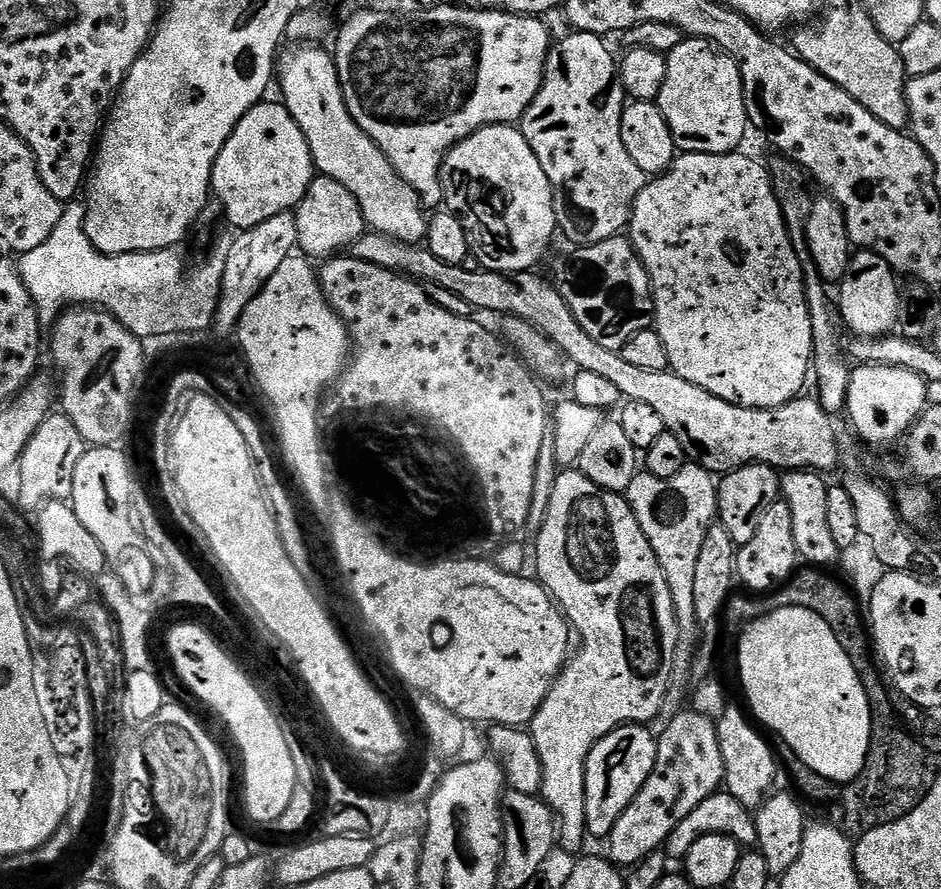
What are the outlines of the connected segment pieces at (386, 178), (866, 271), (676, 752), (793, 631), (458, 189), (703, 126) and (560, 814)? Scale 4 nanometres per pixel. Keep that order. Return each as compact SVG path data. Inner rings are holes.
M304 42L283 60L278 68L282 103L298 122L307 138L315 171L342 182L358 202L365 225L371 231L384 232L407 244L419 244L427 237L429 217L418 194L390 166L386 154L354 122L342 94L336 58L316 42Z
M860 250L853 255L844 279L839 281L840 298L838 307L843 327L853 337L871 338L887 336L900 323L900 289L902 287L897 273L878 253L871 250Z
M682 710L670 723L663 725L656 741L656 761L646 786L638 790L634 802L626 806L622 818L606 838L607 855L617 866L635 866L652 852L667 845L670 834L690 810L721 791L724 783L722 746L718 746L716 720L695 710Z
M798 606L774 610L751 621L741 632L744 633L740 636L736 660L740 663L740 684L748 695L751 715L770 731L777 732L779 739L790 746L810 770L838 785L851 785L866 766L872 734L872 699L864 689L858 670L854 670L854 662L850 662L850 654L846 654L842 642L838 642L836 632L830 630L814 610Z
M492 124L489 128L480 128L473 136L468 136L461 144L453 146L444 159L444 165L440 168L440 179L444 182L444 199L449 212L455 212L464 223L470 241L470 252L475 263L485 268L488 272L531 272L537 267L536 263L548 252L552 239L558 236L558 197L552 191L550 178L546 178L546 170L542 170L542 162L534 154L530 142L520 132L519 127L506 124Z
M685 38L666 56L666 82L658 101L681 153L737 151L750 129L740 65L711 40Z
M564 470L559 473L557 481L554 482L554 494L550 494L550 506L546 510L546 518L543 524L539 525L536 536L536 552L534 548L535 575L539 583L548 589L549 596L556 601L562 609L569 625L580 631L580 653L573 655L571 659L561 668L559 676L552 684L551 690L546 694L542 706L536 711L530 725L530 735L534 746L538 750L538 758L542 758L542 786L540 792L542 799L549 808L552 815L558 821L558 844L568 852L579 853L586 841L586 762L592 747L606 734L614 729L621 728L624 724L647 725L648 720L655 721L660 715L660 707L670 686L670 678L674 670L674 650L678 650L678 618L674 614L674 598L670 598L670 586L666 586L666 574L662 574L662 566L646 538L642 534L642 526L634 514L634 510L628 505L627 499L619 492L608 492L605 488L599 488L588 476L583 476L579 470Z

